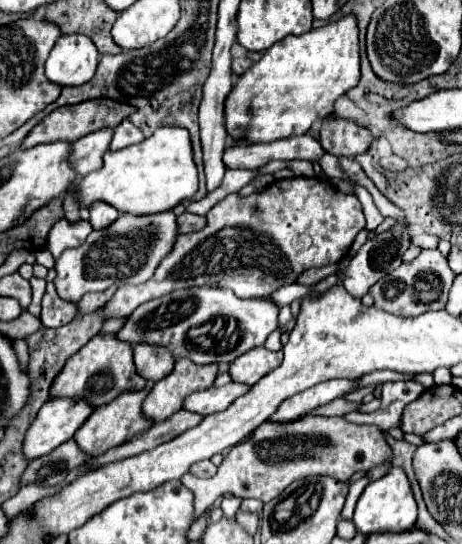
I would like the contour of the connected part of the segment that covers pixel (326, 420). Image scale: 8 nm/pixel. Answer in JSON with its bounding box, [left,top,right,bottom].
[182,415,392,520]

